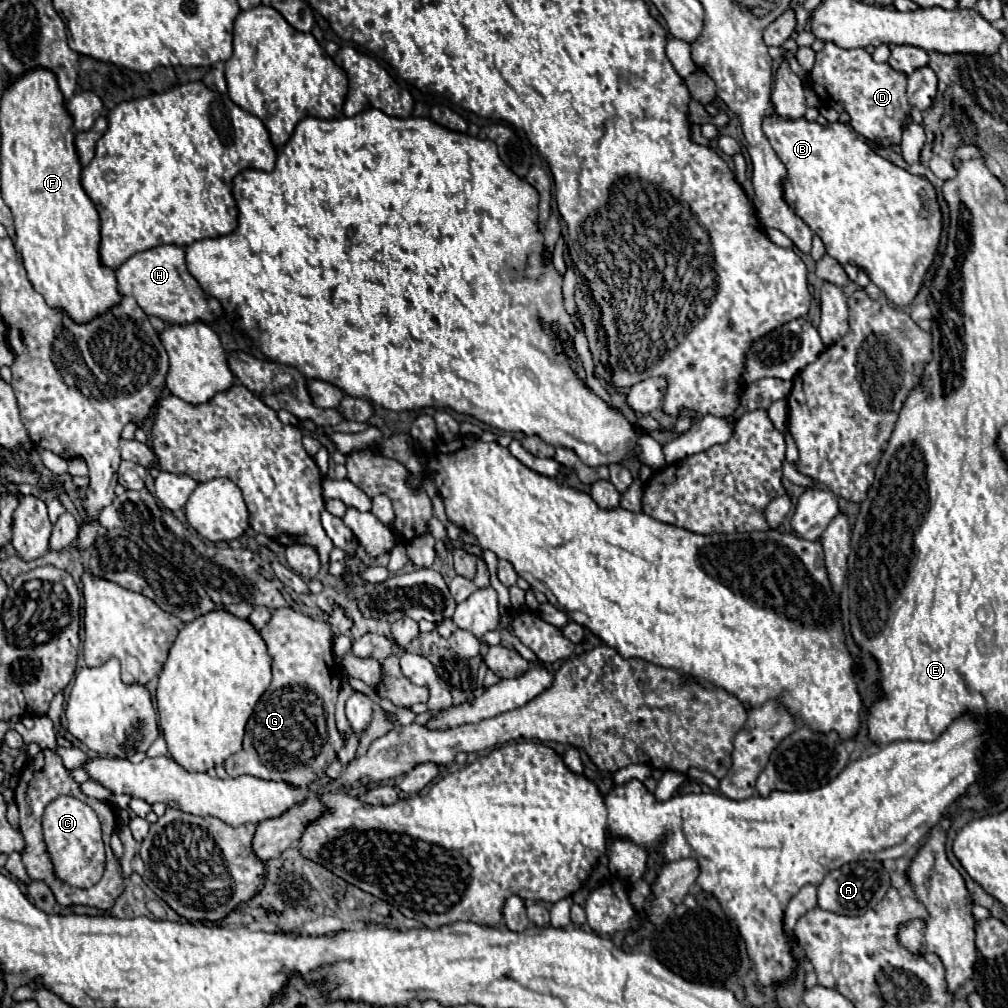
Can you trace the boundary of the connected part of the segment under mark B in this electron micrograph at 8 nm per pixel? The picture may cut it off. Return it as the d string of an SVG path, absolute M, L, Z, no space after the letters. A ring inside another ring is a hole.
M767 115L763 119L763 133L787 169L787 177L783 181L785 203L789 203L793 213L821 237L827 255L837 259L841 265L855 263L857 267L863 267L871 281L895 305L911 303L921 287L927 267L933 261L941 237L941 211L933 185L925 177L911 175L879 157L867 141L863 141L849 125L839 121L819 125L805 117L783 119L779 115Z

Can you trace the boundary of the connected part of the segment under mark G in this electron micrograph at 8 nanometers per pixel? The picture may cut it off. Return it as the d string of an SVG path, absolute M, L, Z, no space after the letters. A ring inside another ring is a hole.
M283 607L273 611L271 621L261 629L261 635L273 659L273 681L257 701L255 711L247 723L243 749L225 761L225 771L231 779L253 775L267 781L285 781L289 785L305 789L325 775L325 769L331 763L331 747L333 751L339 751L345 743L335 725L335 703L341 689L341 677L331 649L333 633L329 623L301 615L291 607Z

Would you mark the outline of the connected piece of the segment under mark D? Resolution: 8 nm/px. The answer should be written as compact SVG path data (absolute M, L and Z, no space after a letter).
M825 43L817 53L815 67L809 71L813 91L823 105L847 111L851 127L867 141L879 147L891 147L901 143L901 119L909 115L911 105L905 95L907 77L889 67L889 63L877 63L865 49L843 49L835 43Z

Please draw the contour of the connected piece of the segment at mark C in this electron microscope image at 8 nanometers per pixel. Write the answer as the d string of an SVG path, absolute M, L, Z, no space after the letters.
M61 795L45 807L41 823L43 823L45 849L53 863L53 875L77 889L93 887L101 879L105 867L101 825L95 811L81 799L73 799L71 795Z

